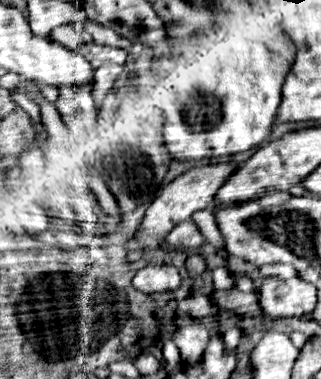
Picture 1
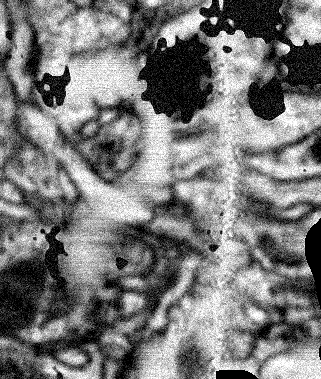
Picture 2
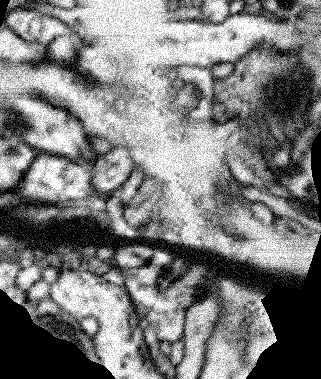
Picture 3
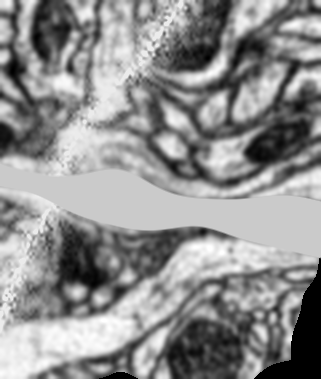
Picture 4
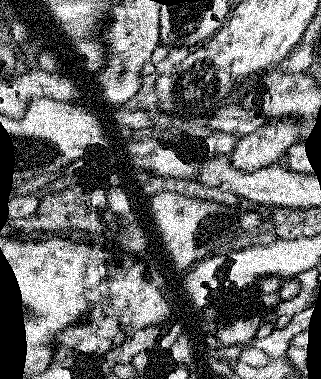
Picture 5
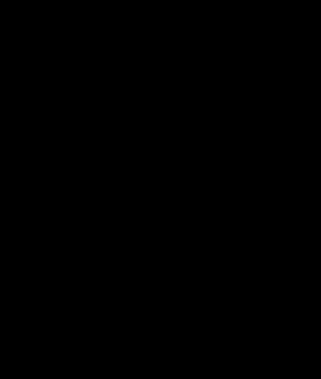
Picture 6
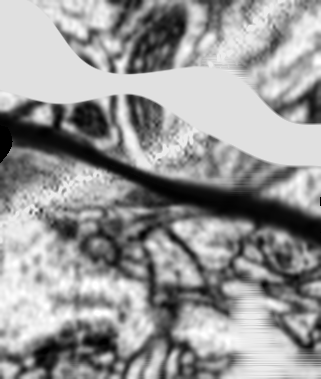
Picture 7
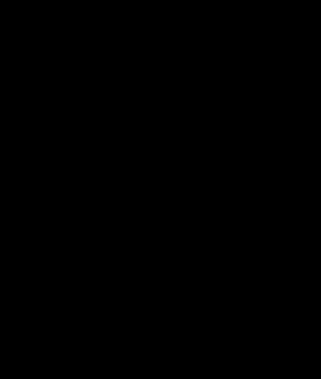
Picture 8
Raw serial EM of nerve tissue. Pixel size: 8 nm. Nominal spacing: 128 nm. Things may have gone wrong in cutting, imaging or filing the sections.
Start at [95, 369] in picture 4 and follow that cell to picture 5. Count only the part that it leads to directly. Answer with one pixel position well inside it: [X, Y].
[126, 371]

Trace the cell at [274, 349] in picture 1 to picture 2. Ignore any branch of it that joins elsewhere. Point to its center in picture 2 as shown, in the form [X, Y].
[242, 340]

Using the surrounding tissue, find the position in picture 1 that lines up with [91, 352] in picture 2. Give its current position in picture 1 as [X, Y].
[132, 361]

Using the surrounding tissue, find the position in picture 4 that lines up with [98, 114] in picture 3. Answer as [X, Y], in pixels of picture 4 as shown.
[230, 183]

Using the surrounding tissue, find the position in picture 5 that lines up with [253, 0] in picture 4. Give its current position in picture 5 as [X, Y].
[244, 72]

